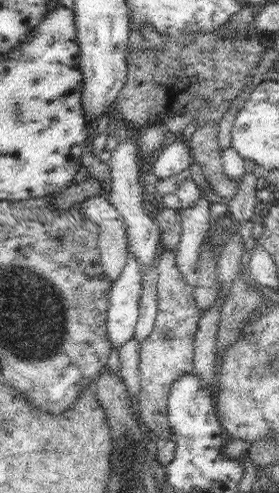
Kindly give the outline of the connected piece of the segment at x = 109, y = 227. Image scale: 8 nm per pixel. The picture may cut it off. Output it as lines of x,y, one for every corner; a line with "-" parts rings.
104,219
98,222
98,246
104,272
110,283
118,279
127,262
128,238
122,219

